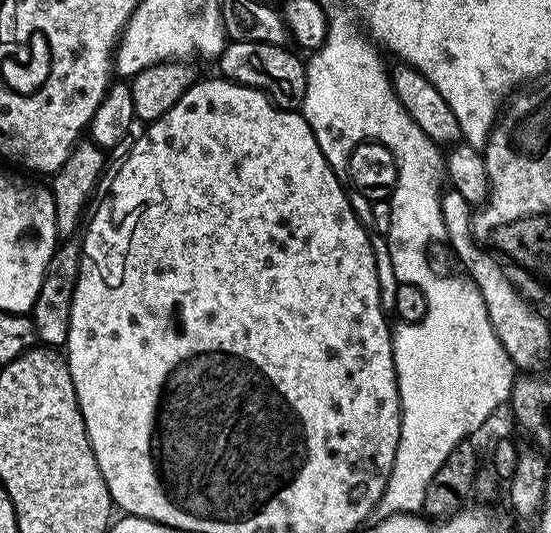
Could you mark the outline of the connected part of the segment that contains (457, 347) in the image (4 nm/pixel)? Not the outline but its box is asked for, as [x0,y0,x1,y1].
[299,30,515,517]

